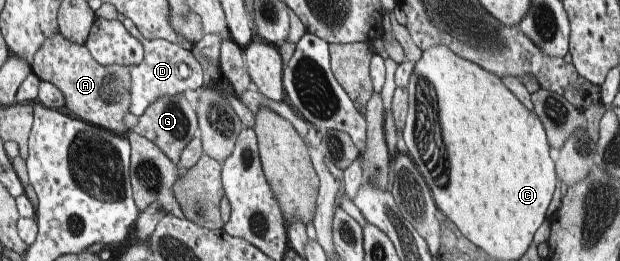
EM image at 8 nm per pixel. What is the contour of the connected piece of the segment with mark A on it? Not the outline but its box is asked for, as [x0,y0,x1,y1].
[31,33,132,136]

